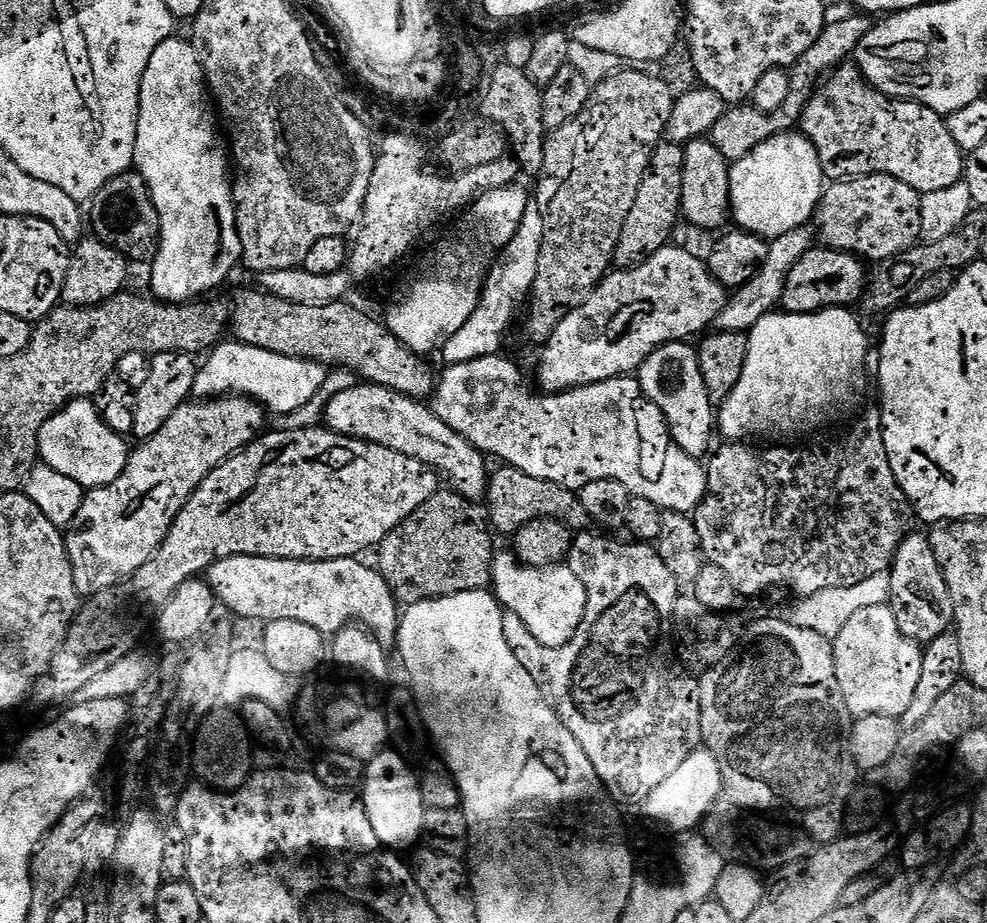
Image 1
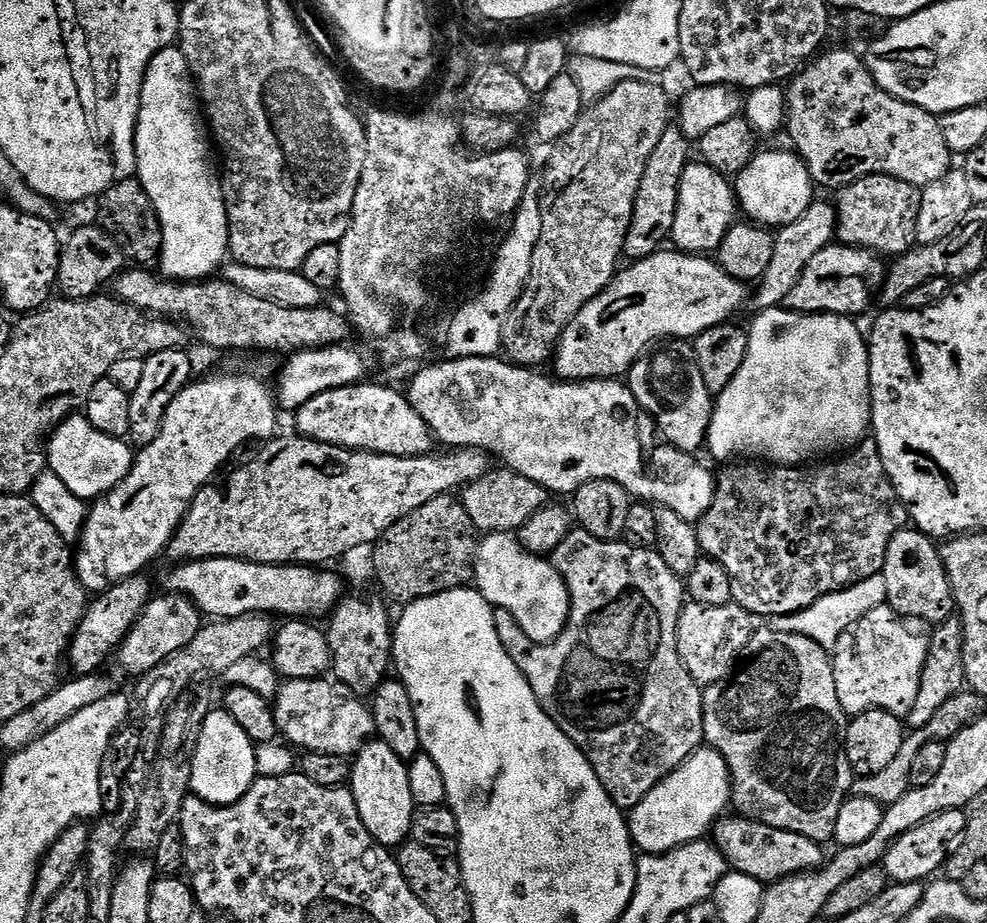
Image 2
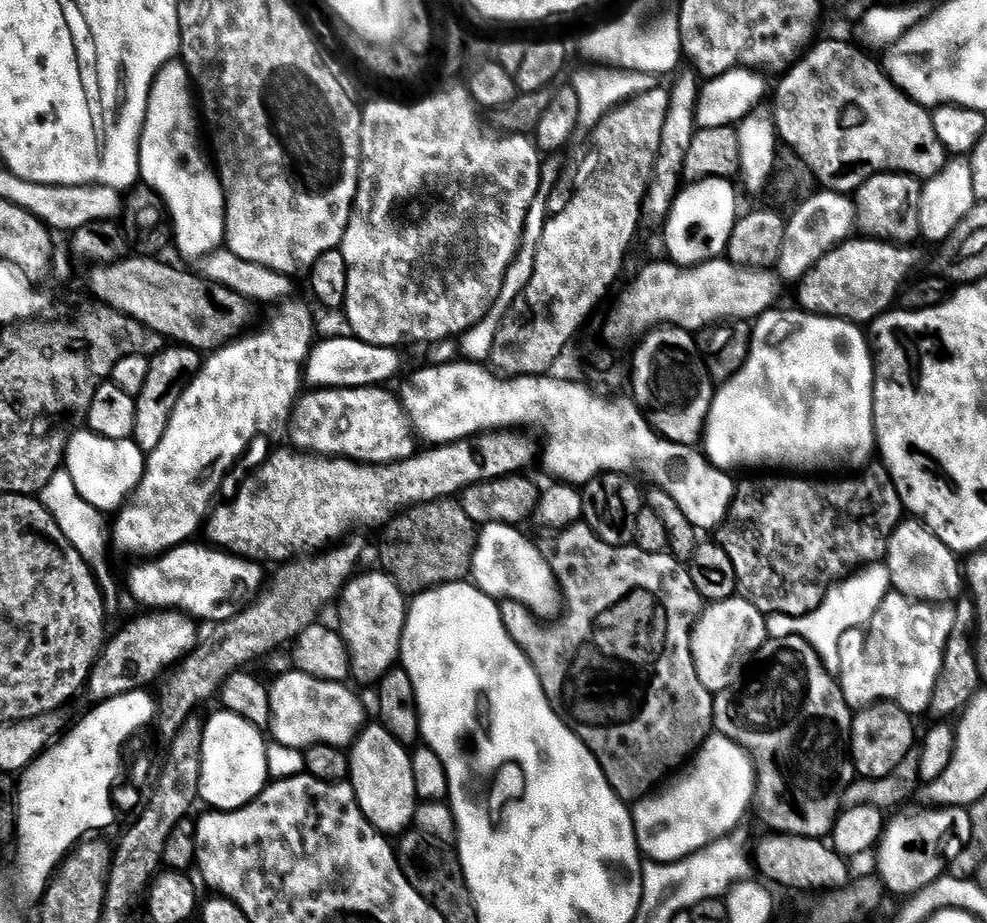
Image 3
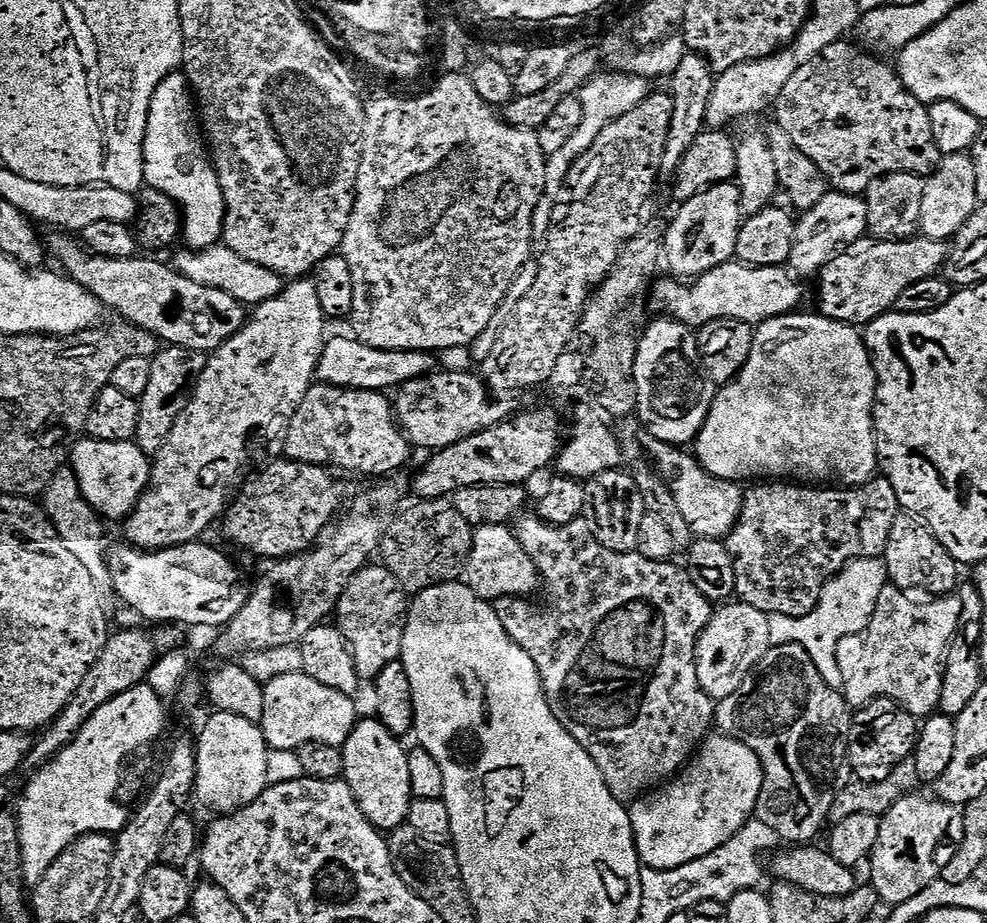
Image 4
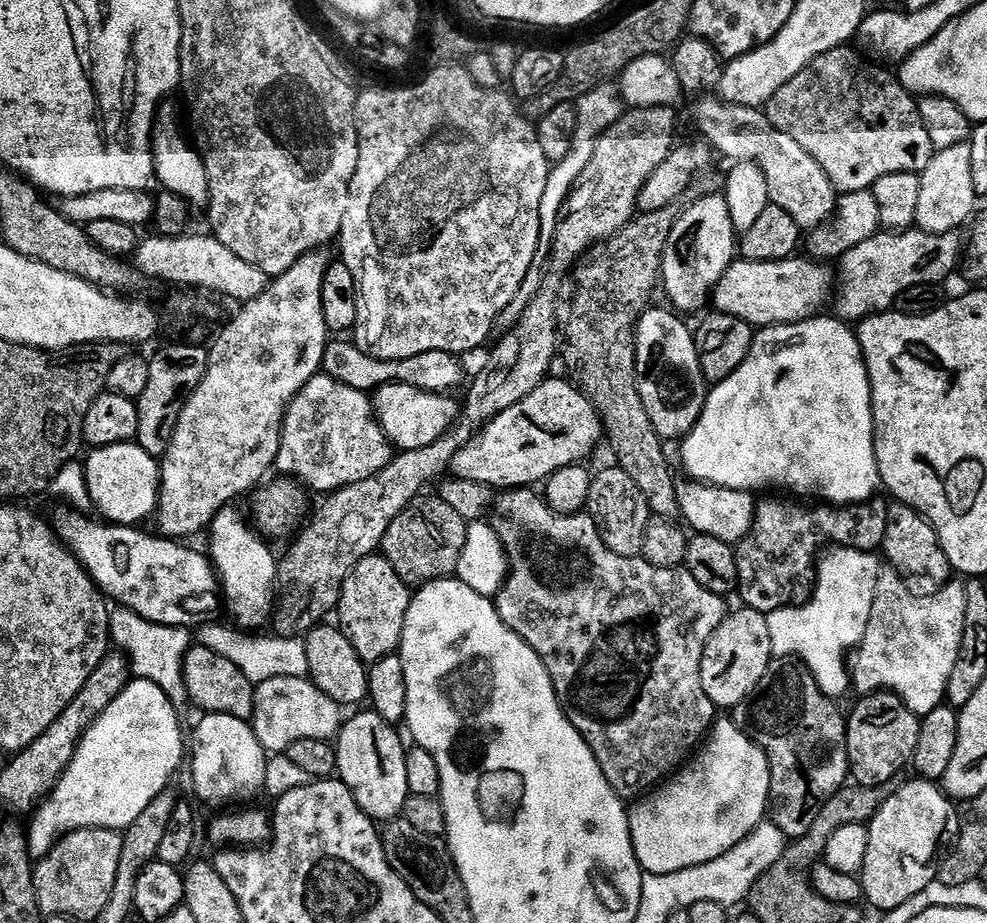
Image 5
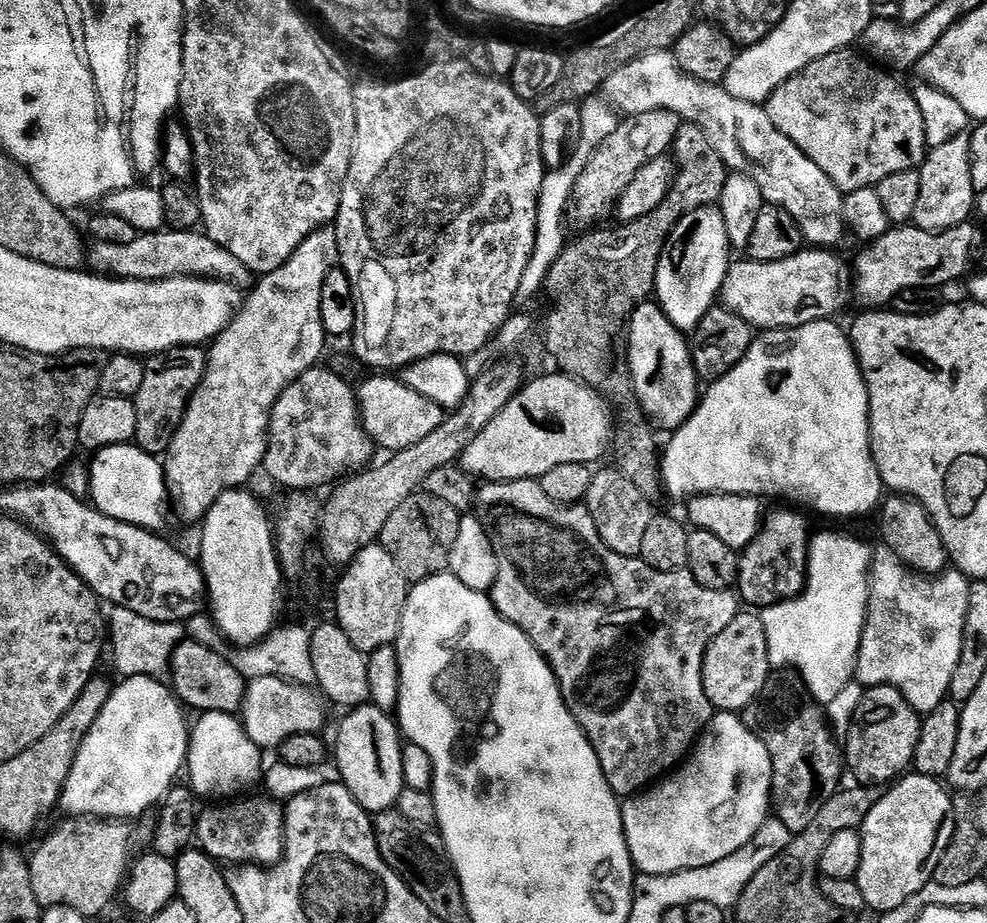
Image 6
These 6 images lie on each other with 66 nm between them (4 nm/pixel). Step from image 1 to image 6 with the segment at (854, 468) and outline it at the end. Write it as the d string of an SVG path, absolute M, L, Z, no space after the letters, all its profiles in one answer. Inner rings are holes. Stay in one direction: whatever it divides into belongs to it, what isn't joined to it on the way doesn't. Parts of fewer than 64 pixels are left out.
M772 512L769 516L767 513L756 537L738 556L739 599L756 610L781 604L783 600L795 600L803 592L808 575L809 543L808 524L798 513Z

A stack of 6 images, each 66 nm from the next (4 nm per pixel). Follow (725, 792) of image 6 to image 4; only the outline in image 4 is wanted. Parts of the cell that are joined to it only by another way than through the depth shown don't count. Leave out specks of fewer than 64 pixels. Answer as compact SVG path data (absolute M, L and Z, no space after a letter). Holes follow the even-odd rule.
M723 734L709 735L683 771L671 777L663 786L631 801L632 833L641 865L661 870L677 868L721 848L726 841L734 838L743 824L748 823L757 804L761 803L760 791L763 788L766 788L765 770L760 765L760 759L744 743Z

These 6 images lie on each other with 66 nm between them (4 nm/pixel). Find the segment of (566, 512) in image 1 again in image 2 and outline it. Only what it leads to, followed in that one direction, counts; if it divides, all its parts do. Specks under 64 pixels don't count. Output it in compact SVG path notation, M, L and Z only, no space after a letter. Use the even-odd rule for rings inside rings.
M489 470L482 478L463 489L462 503L466 514L470 514L477 533L515 533L524 525L526 518L534 518L534 514L538 514L538 510L542 510L544 505L549 503L548 489L538 482L511 470L500 471L504 472Z

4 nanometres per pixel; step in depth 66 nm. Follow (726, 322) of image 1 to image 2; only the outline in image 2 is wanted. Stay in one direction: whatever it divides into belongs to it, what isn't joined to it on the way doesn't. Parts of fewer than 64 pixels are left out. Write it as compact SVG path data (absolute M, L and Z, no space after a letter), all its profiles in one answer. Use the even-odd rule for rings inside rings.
M818 200L808 208L802 218L788 224L775 235L774 255L770 260L770 267L759 281L758 292L755 292L752 298L757 311L779 307L787 301L790 291L797 284L797 278L805 269L806 262L810 261L819 249L828 247L835 237L835 230L835 207L831 203L824 204Z

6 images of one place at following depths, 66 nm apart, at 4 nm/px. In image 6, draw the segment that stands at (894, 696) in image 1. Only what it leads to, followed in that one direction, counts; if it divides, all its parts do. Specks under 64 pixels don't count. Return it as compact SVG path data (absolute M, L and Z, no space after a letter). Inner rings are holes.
M877 555L873 559L872 571L868 577L868 613L862 630L860 649L856 655L854 680L857 685L864 684L865 689L894 687L914 712L927 714L949 699L950 678L954 678L954 666L958 666L958 658L962 654L964 627L970 615L970 580L961 572L948 570L931 582L921 582L910 575L909 569L896 556L883 555Z

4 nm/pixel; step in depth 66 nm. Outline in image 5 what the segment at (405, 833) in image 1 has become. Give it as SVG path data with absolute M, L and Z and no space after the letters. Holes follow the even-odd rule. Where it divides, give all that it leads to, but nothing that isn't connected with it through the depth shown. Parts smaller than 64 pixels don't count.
M365 710L349 720L347 717L334 741L339 779L354 794L360 809L374 822L397 819L410 795L406 778L406 745L396 731L379 714Z

